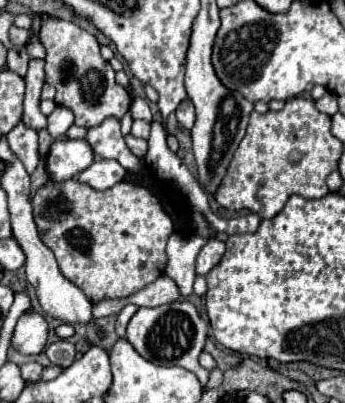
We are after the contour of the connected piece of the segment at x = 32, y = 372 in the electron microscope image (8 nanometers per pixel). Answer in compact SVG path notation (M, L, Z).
M35 361L21 365L21 377L25 381L37 381L39 375L41 375L41 371L43 371L43 367L39 363L35 363Z

